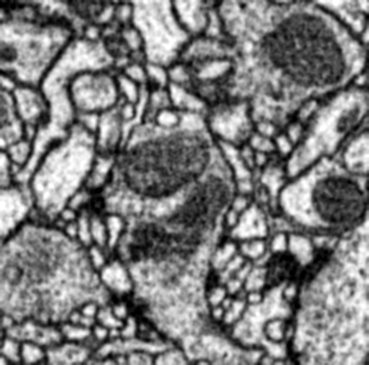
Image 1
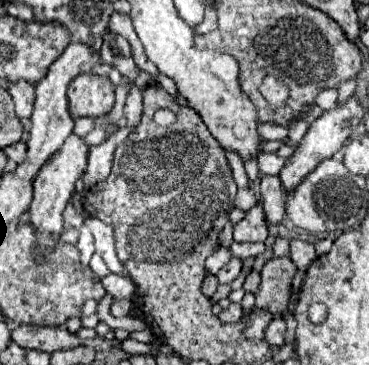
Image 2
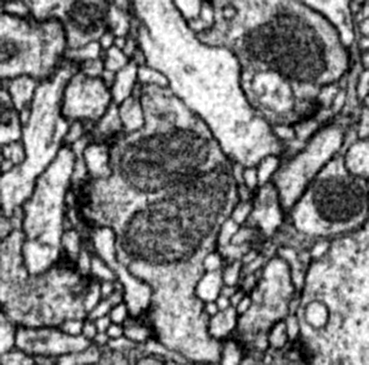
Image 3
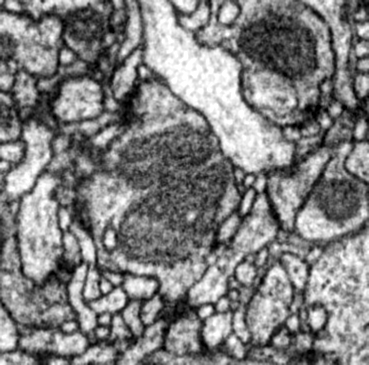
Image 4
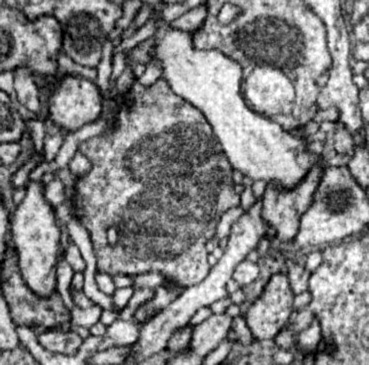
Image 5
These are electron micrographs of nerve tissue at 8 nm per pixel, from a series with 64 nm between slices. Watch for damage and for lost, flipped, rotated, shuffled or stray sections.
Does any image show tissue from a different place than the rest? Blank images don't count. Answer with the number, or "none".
none

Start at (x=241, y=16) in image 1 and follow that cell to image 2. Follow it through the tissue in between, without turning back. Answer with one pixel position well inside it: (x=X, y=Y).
(x=283, y=38)

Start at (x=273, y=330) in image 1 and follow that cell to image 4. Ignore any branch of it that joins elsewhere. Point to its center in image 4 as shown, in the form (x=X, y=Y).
(x=282, y=339)

